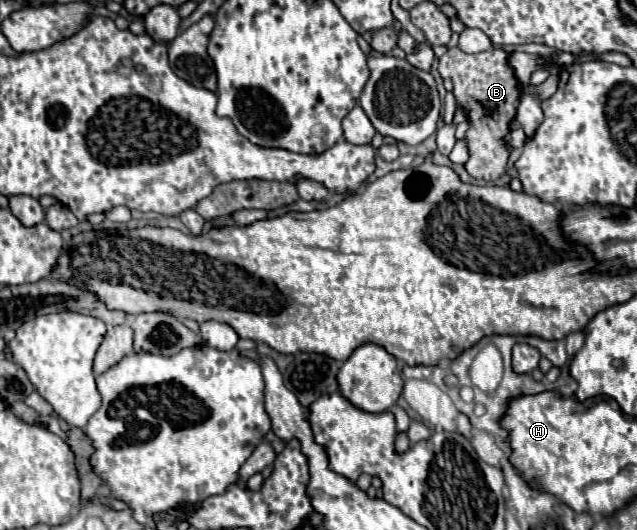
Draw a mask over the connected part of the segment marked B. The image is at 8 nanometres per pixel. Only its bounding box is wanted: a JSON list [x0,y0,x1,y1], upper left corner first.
[438,48,520,182]

